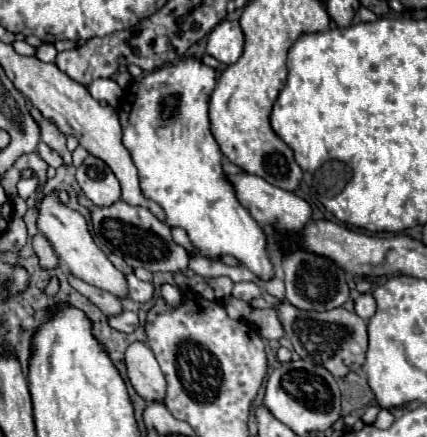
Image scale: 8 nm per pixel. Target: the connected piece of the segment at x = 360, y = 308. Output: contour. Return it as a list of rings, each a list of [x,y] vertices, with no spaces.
[[[371,292],[361,294],[361,296],[355,300],[355,312],[357,312],[357,316],[361,316],[363,320],[369,320],[369,318],[375,314],[375,298],[371,296]]]

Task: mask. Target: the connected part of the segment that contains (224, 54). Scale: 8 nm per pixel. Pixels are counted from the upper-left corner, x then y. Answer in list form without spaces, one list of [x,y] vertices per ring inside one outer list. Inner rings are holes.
[[[225,20],[209,34],[207,54],[215,56],[223,64],[233,64],[243,52],[243,30],[239,20]]]

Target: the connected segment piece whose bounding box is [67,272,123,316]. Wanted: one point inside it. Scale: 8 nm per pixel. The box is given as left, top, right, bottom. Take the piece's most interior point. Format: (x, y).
(106, 302)

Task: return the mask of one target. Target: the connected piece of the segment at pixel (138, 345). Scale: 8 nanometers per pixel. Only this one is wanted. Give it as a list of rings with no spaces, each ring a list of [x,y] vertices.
[[[133,342],[129,344],[125,352],[125,364],[127,364],[127,376],[133,384],[135,392],[143,396],[147,402],[161,402],[165,394],[165,378],[159,370],[159,364],[151,352],[151,348],[145,342]]]

